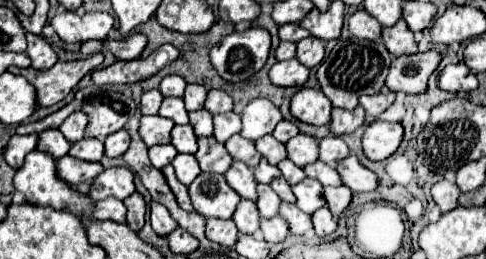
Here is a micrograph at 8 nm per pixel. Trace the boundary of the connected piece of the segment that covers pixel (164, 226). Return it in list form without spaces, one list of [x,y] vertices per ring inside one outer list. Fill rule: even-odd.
[[[151,203],[151,227],[157,235],[167,237],[169,231],[177,229],[177,223],[173,223],[173,217],[165,207],[161,207],[161,203]]]

